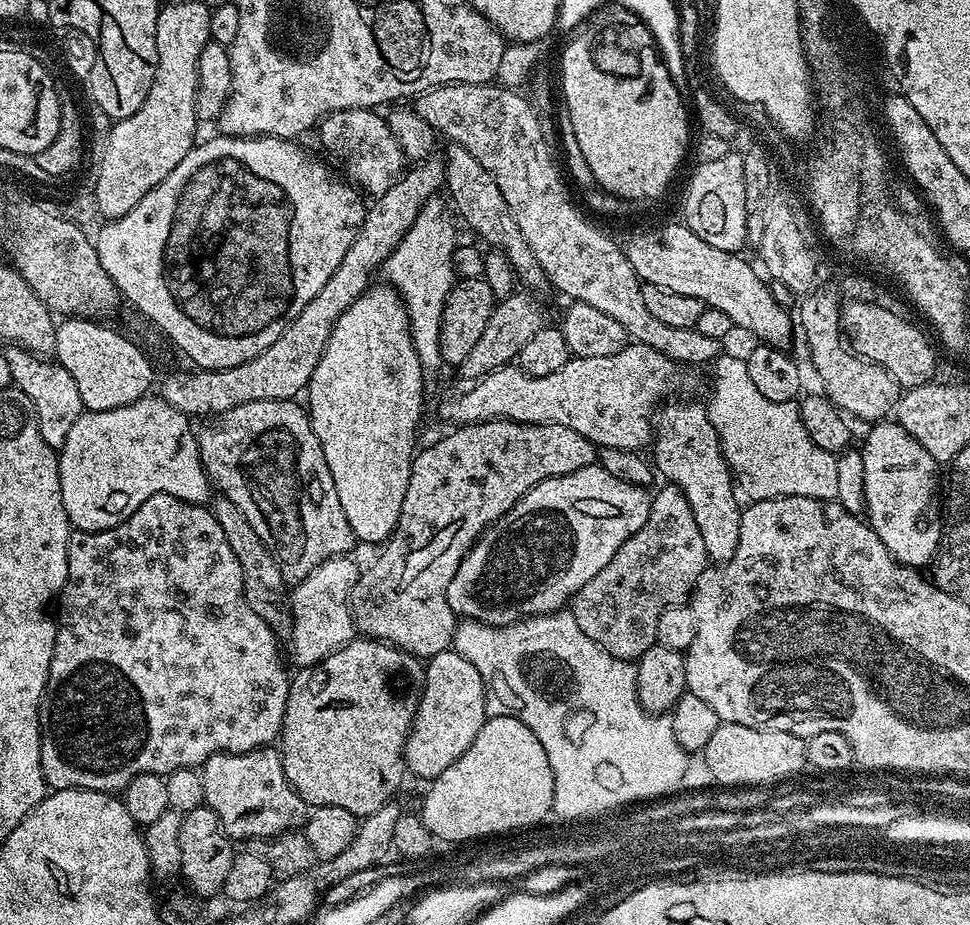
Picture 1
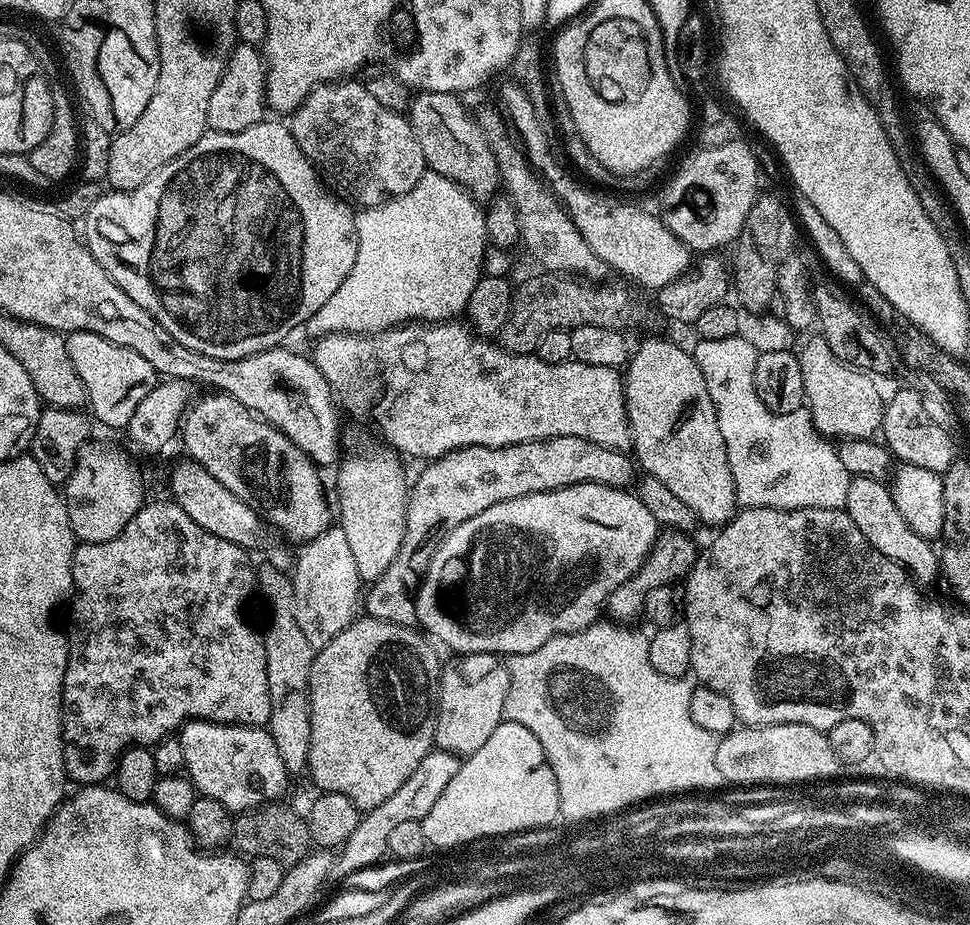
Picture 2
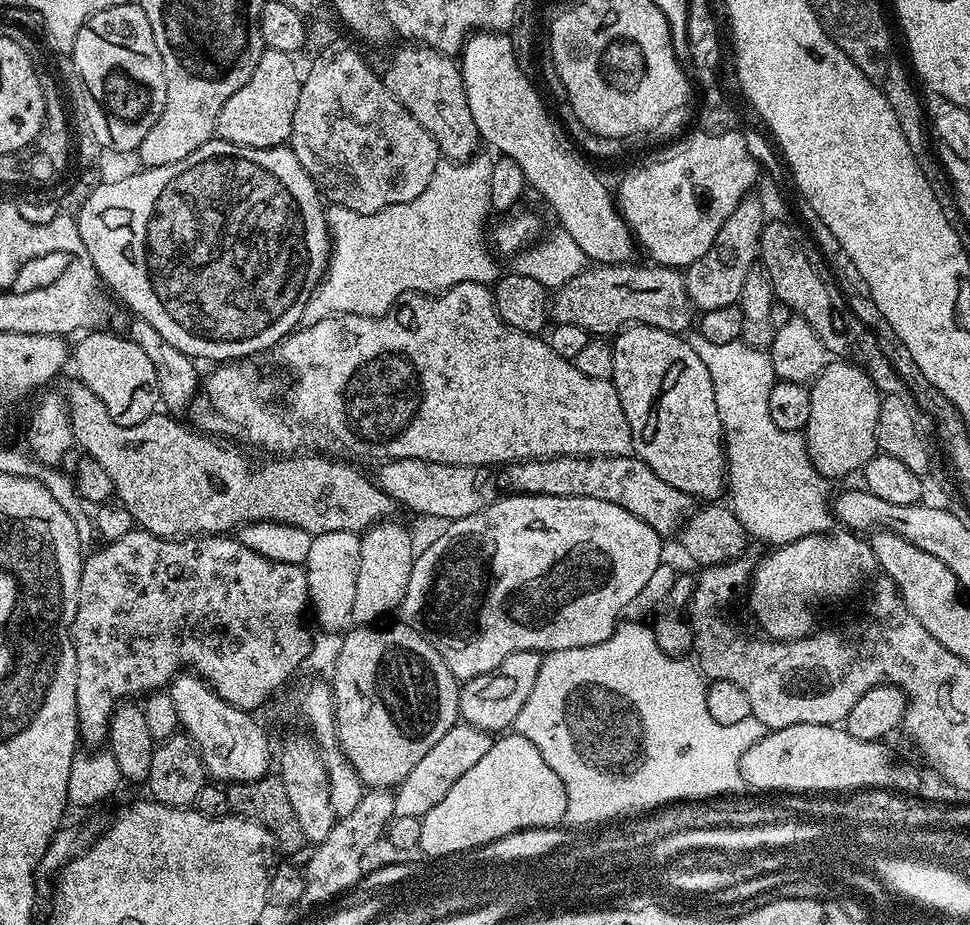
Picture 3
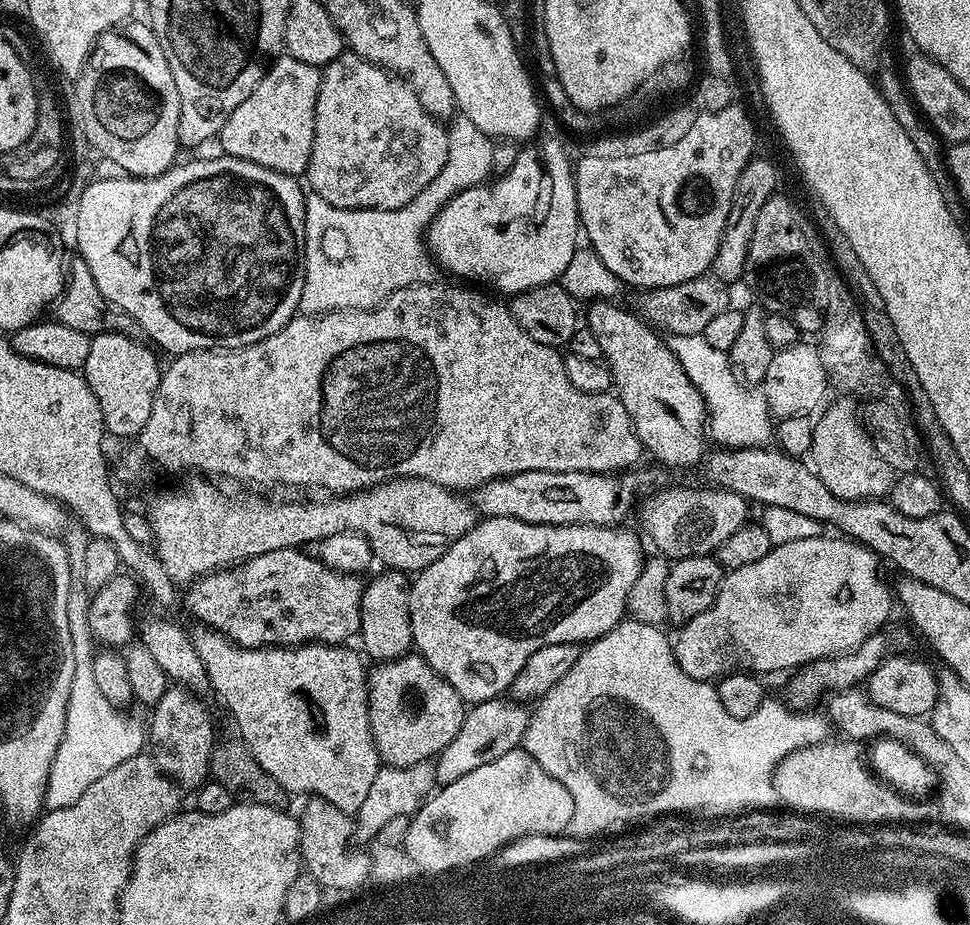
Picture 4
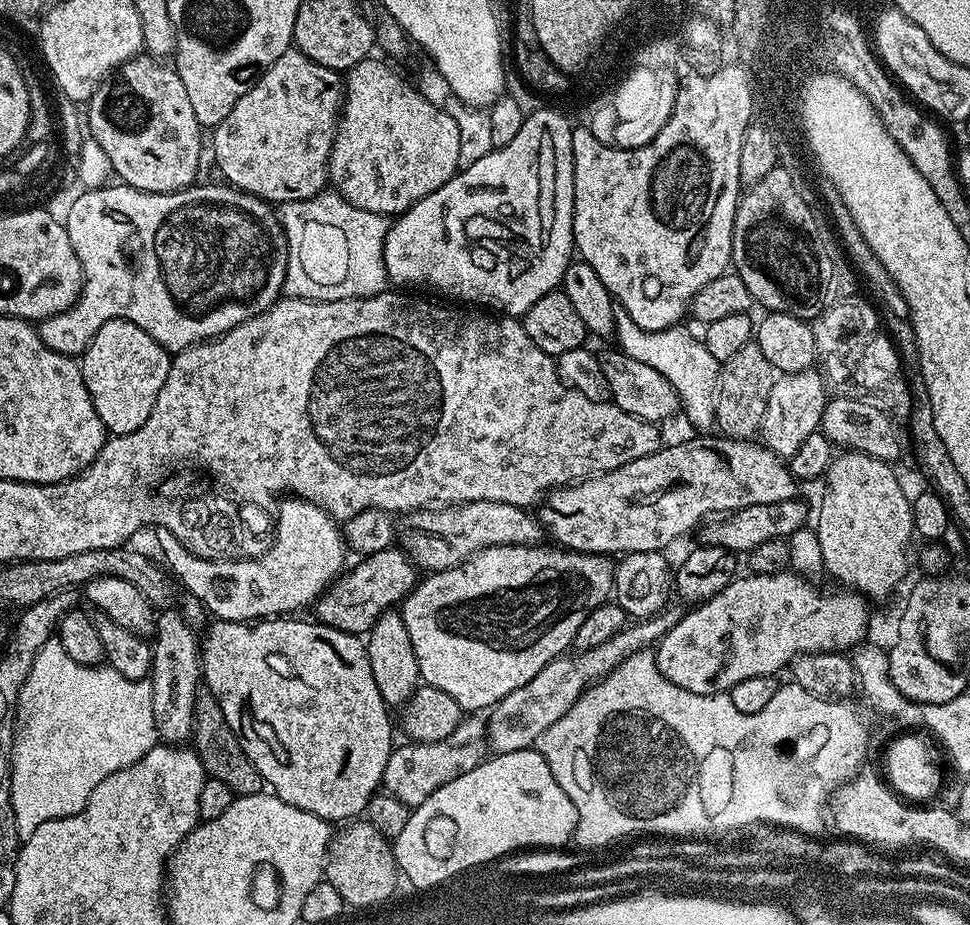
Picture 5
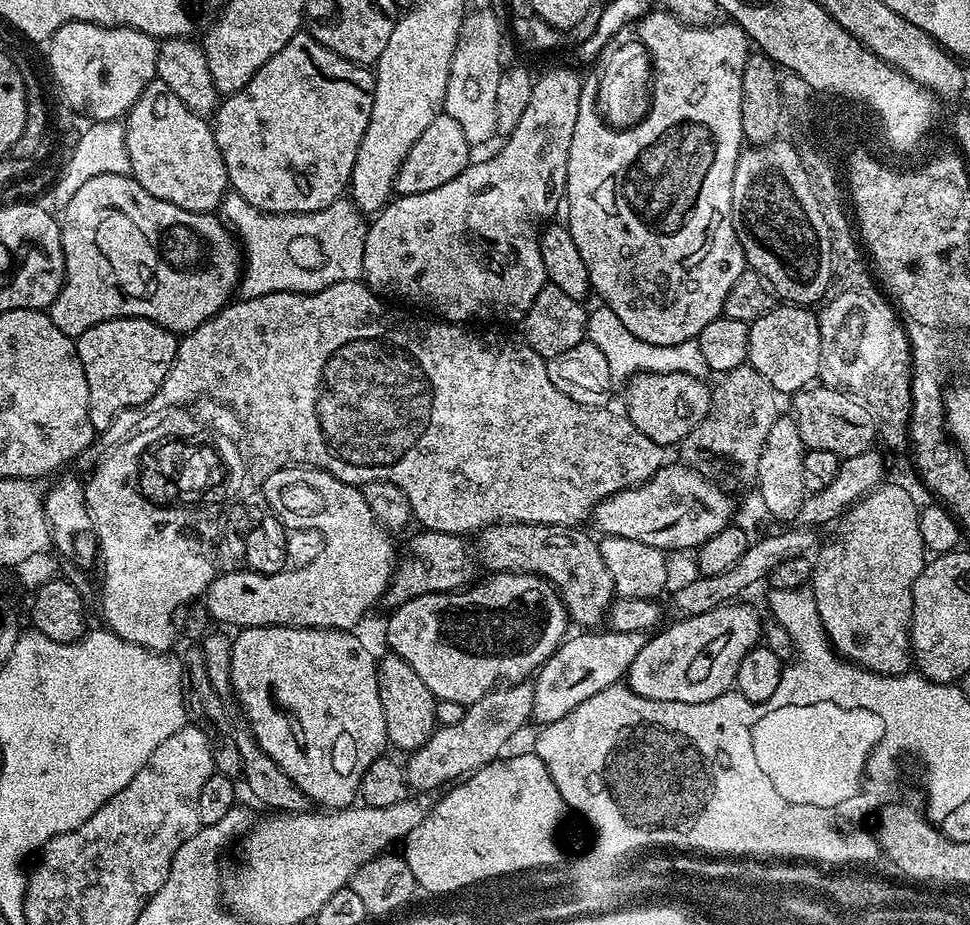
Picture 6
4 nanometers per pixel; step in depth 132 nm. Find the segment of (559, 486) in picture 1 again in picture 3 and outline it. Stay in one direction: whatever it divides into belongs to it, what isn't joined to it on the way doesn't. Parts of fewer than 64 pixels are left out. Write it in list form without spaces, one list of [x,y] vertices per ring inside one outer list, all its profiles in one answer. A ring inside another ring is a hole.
[[[507,494],[493,499],[484,511],[470,514],[470,518],[453,520],[448,528],[429,548],[419,549],[418,555],[412,561],[410,570],[410,586],[406,586],[406,594],[402,598],[398,609],[398,616],[403,623],[408,624],[422,638],[426,638],[442,654],[446,666],[456,675],[457,681],[463,682],[492,672],[510,654],[519,652],[539,652],[547,654],[557,652],[563,648],[581,648],[594,646],[598,642],[606,642],[612,636],[616,625],[621,623],[626,602],[631,602],[642,590],[647,582],[658,570],[658,566],[665,559],[665,541],[642,518],[634,518],[630,510],[622,510],[622,506],[614,506],[614,502],[602,502],[602,498],[586,498],[585,496],[526,496],[523,494]]]

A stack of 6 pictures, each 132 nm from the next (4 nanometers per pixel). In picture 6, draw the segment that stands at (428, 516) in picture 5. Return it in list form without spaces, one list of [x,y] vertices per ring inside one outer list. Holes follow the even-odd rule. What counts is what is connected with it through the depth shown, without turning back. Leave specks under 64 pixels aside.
[[[491,524],[480,529],[474,552],[489,573],[529,572],[549,580],[564,601],[569,621],[581,624],[581,629],[596,630],[605,623],[616,587],[606,562],[602,562],[599,543],[580,531],[584,530],[566,524]]]

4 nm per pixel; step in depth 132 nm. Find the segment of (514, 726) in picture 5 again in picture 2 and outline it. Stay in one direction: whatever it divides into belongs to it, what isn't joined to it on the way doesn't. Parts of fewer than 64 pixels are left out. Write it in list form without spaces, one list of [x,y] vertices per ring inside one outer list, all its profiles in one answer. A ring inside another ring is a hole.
[[[439,750],[428,752],[426,758],[422,758],[422,762],[418,762],[418,770],[414,770],[414,774],[410,774],[410,778],[406,778],[406,782],[402,782],[402,786],[397,792],[390,794],[390,798],[386,798],[386,802],[382,802],[382,806],[372,808],[361,815],[354,834],[350,834],[350,838],[344,847],[339,849],[338,855],[335,857],[332,876],[350,878],[355,871],[379,865],[388,856],[390,833],[402,822],[424,820],[426,814],[430,814],[434,802],[438,802],[442,790],[446,790],[446,786],[450,786],[450,778],[454,778],[454,774],[458,774],[461,763],[461,757],[456,756],[453,752]]]

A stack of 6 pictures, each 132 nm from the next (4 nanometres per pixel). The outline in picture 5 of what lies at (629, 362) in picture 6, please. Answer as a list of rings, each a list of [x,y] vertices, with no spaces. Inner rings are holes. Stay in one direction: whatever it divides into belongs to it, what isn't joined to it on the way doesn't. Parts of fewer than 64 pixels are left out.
[[[620,310],[616,312],[614,336],[615,339],[620,339],[618,341],[620,351],[630,354],[630,358],[638,358],[638,362],[646,362],[646,366],[654,366],[654,370],[658,370],[658,374],[662,374],[662,378],[666,378],[674,386],[677,394],[680,395],[683,415],[688,415],[689,422],[696,428],[704,428],[700,430],[708,430],[716,422],[716,396],[717,389],[720,387],[722,364],[721,361],[714,358],[714,354],[710,354],[710,350],[706,350],[704,341],[699,335],[692,336],[691,330],[684,327],[677,326],[666,330],[658,330],[657,332],[647,332],[639,328],[623,310]]]

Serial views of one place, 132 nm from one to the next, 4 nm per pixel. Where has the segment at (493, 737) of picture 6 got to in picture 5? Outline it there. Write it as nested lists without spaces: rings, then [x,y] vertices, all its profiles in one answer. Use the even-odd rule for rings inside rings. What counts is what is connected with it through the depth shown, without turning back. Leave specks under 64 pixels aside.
[[[468,714],[460,721],[460,725],[450,734],[450,738],[438,742],[404,742],[404,745],[393,747],[390,758],[386,762],[382,788],[387,795],[396,796],[403,804],[415,806],[426,802],[434,790],[446,786],[446,782],[454,782],[462,774],[470,774],[474,766],[481,764],[489,755],[488,725],[480,714]]]

